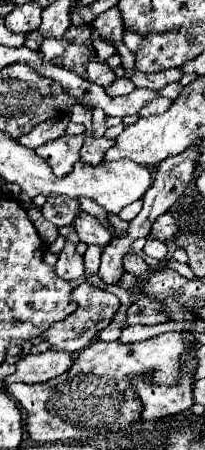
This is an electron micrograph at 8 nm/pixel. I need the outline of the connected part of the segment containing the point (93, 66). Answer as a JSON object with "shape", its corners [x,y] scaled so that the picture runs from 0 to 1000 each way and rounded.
{"shape":[[[429,136],[420,167],[429,167],[439,184],[468,184],[468,189],[488,189],[507,198],[527,189],[546,189],[546,180],[566,180],[556,158],[527,149],[527,140],[498,140],[498,136]]]}

